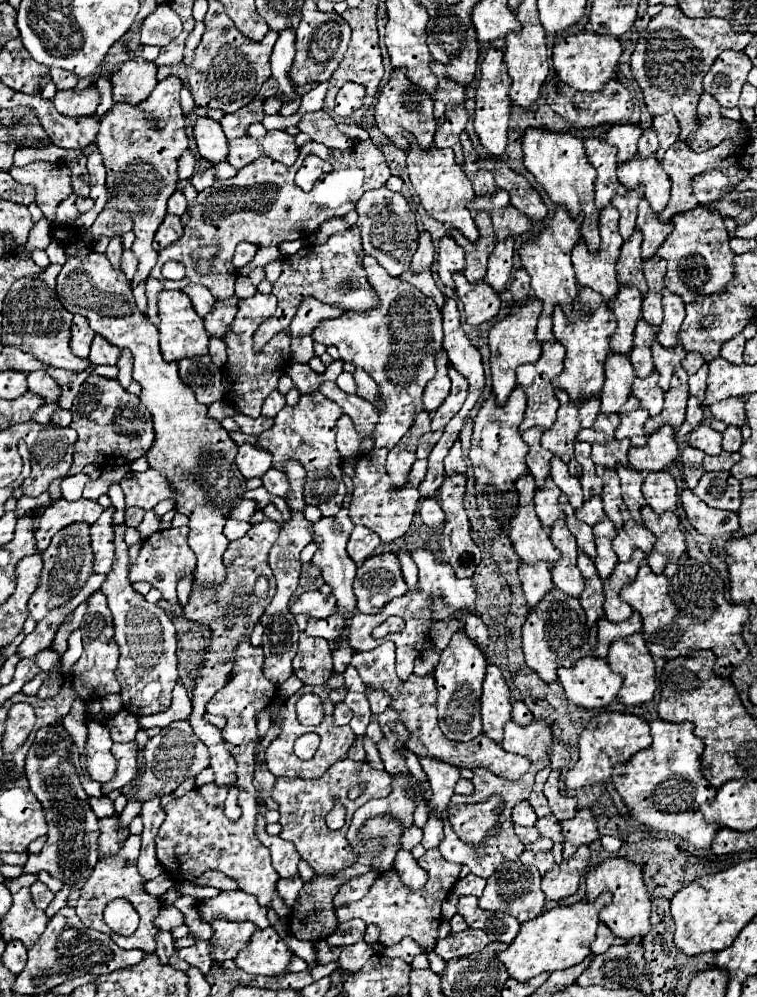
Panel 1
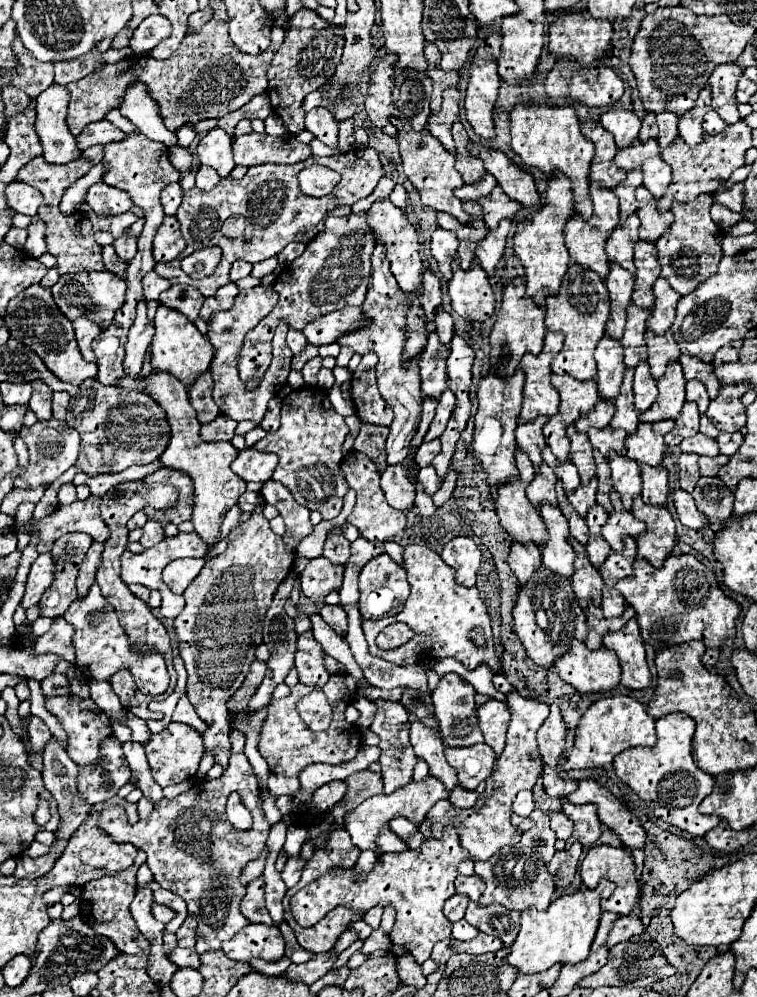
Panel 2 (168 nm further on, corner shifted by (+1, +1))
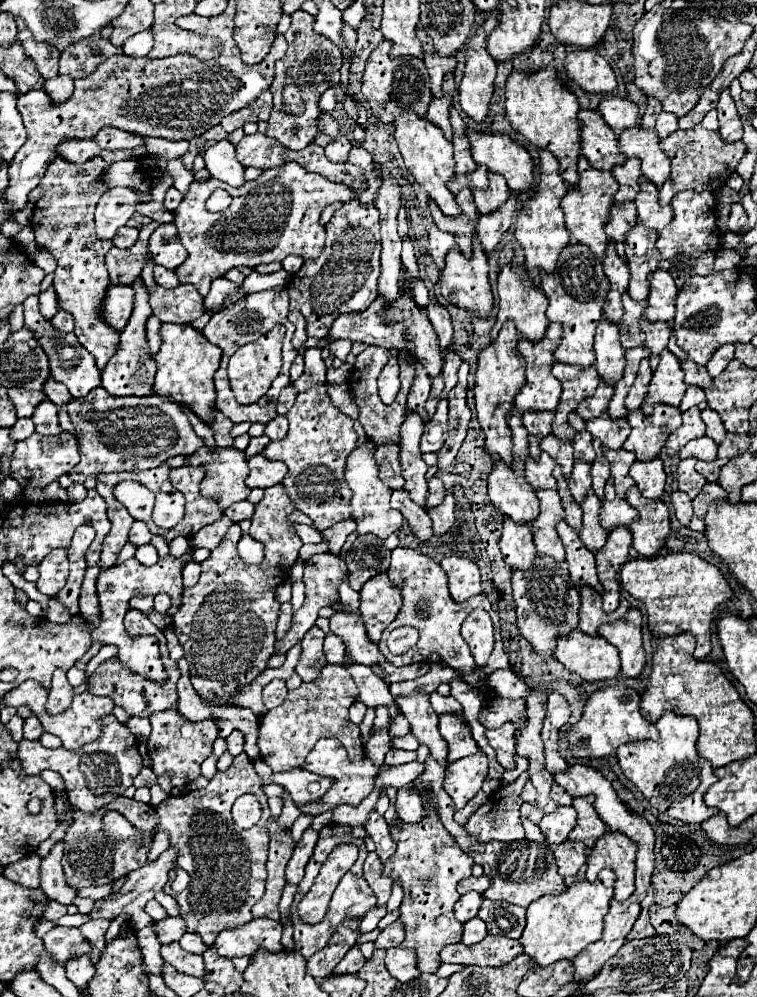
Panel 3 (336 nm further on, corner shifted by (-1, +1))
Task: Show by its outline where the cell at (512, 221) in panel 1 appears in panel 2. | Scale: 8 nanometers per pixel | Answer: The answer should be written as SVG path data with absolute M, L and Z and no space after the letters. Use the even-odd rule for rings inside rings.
M496 186L488 196L482 196L482 198L478 200L478 204L482 206L484 222L486 222L486 226L488 226L490 230L498 228L498 222L500 222L502 218L514 218L514 214L516 214L518 210L522 210L522 204L510 200L500 186Z

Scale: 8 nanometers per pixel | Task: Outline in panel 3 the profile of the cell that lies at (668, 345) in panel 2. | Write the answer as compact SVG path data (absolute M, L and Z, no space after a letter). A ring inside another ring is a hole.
M646 318L640 320L640 326L646 332L646 348L652 352L650 354L650 368L656 370L660 352L666 350L672 330L670 330L670 326L666 322L648 322Z

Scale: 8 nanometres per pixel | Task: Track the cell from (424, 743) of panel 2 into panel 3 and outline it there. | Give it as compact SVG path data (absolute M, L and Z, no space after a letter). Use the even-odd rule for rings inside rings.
M410 694L398 696L396 704L400 712L410 722L410 732L418 738L420 744L428 746L430 756L436 758L442 766L448 766L448 744L438 732L438 714L434 712L428 694Z

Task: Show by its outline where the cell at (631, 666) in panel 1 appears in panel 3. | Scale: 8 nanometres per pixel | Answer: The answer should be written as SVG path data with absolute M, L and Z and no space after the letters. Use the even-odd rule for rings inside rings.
M630 608L624 620L604 624L598 628L598 634L618 648L622 660L620 672L626 678L638 678L646 664L640 628L642 628L642 614L636 608Z

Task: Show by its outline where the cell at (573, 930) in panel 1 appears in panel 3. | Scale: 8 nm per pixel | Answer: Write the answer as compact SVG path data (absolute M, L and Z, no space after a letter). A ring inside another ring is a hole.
M604 870L598 874L596 882L574 882L560 896L542 896L534 900L526 910L526 928L520 936L524 954L528 954L538 966L550 966L556 960L574 960L588 944L602 938L602 920L608 912L610 898L614 894L616 874Z

